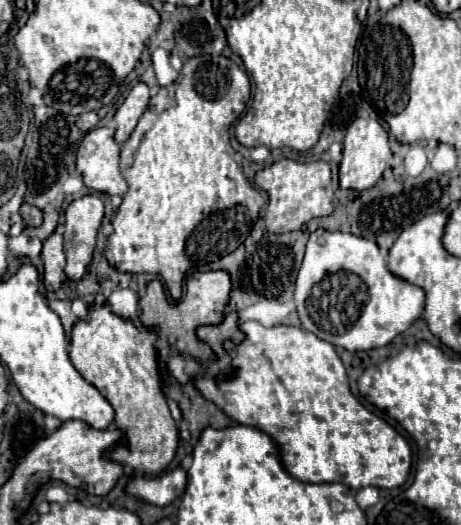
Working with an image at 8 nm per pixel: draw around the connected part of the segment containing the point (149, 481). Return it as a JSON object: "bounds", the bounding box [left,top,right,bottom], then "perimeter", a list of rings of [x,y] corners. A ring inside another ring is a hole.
{"bounds":[127,467,187,507],"perimeter":[[[177,467],[173,471],[163,473],[161,477],[135,477],[127,485],[127,493],[141,497],[147,503],[165,507],[173,503],[177,497],[181,497],[185,487],[187,487],[187,473],[185,469]]]}

